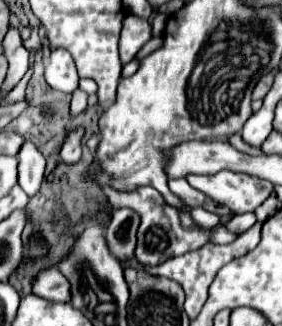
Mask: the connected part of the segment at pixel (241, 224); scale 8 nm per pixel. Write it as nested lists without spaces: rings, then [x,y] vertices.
[[[249,212],[249,214],[237,214],[237,216],[227,224],[227,228],[229,228],[231,232],[245,232],[245,230],[251,228],[255,222],[257,222],[257,216],[255,216],[253,212]]]

